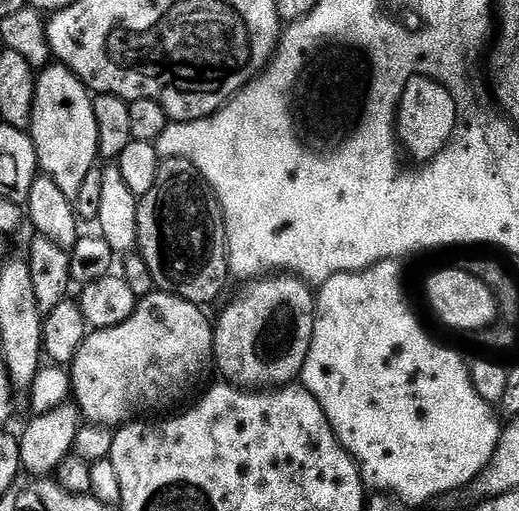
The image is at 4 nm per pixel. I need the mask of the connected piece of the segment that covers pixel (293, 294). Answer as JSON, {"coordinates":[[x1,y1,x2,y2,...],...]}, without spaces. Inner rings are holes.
{"coordinates":[[267,274,243,288,213,325,212,360,222,371,221,379,247,390,273,390,295,383,312,346,315,289,293,274]]}

